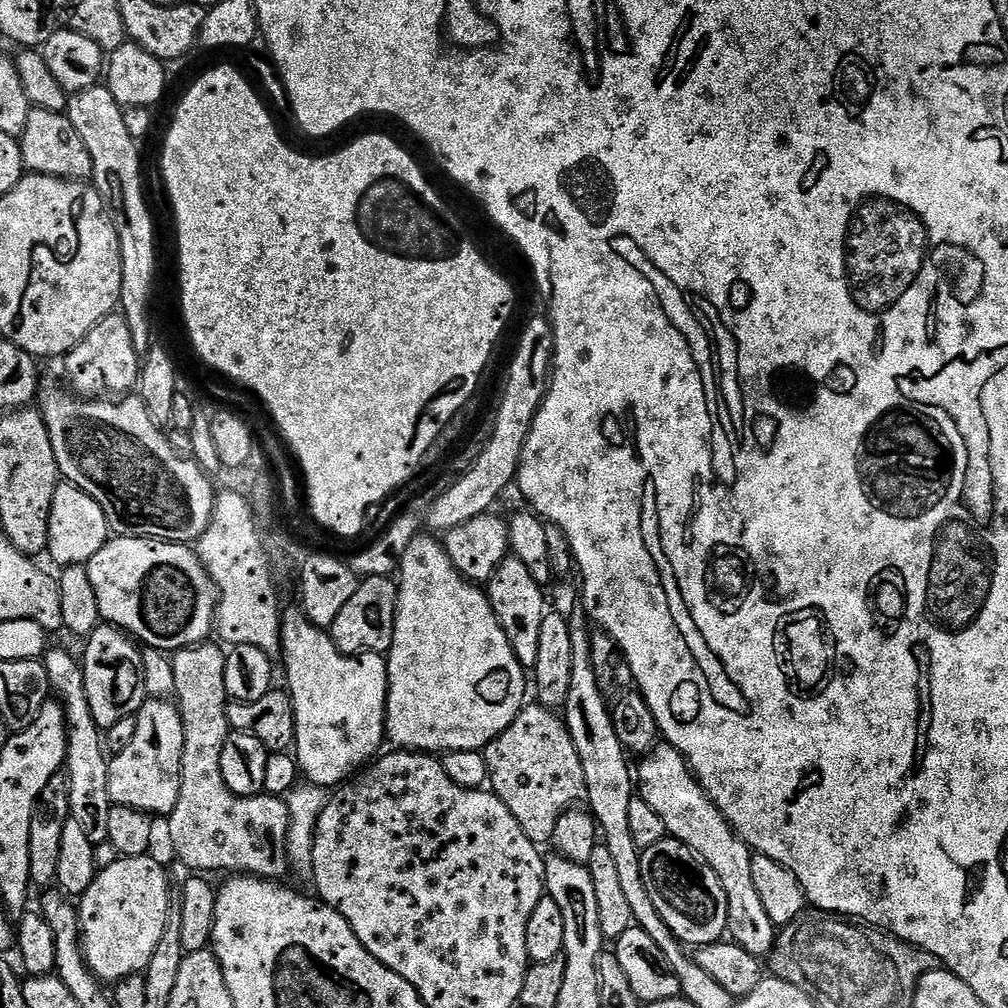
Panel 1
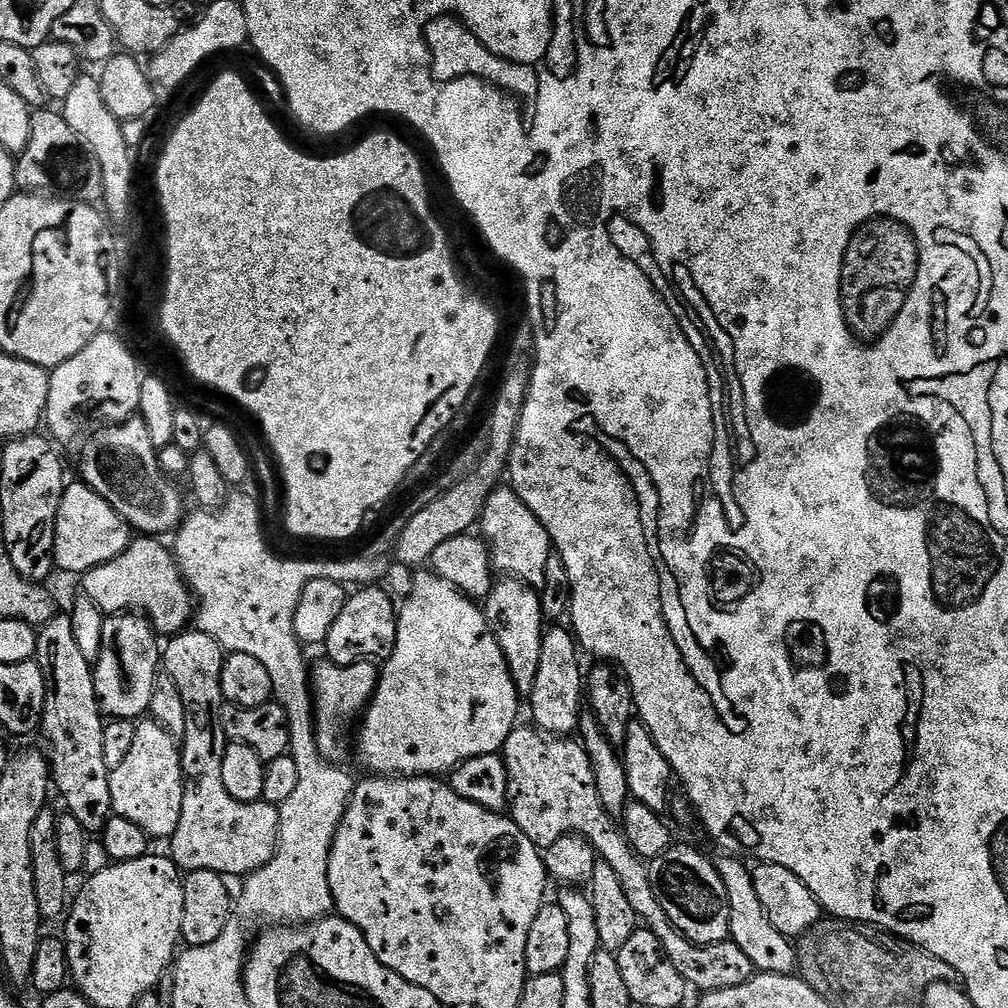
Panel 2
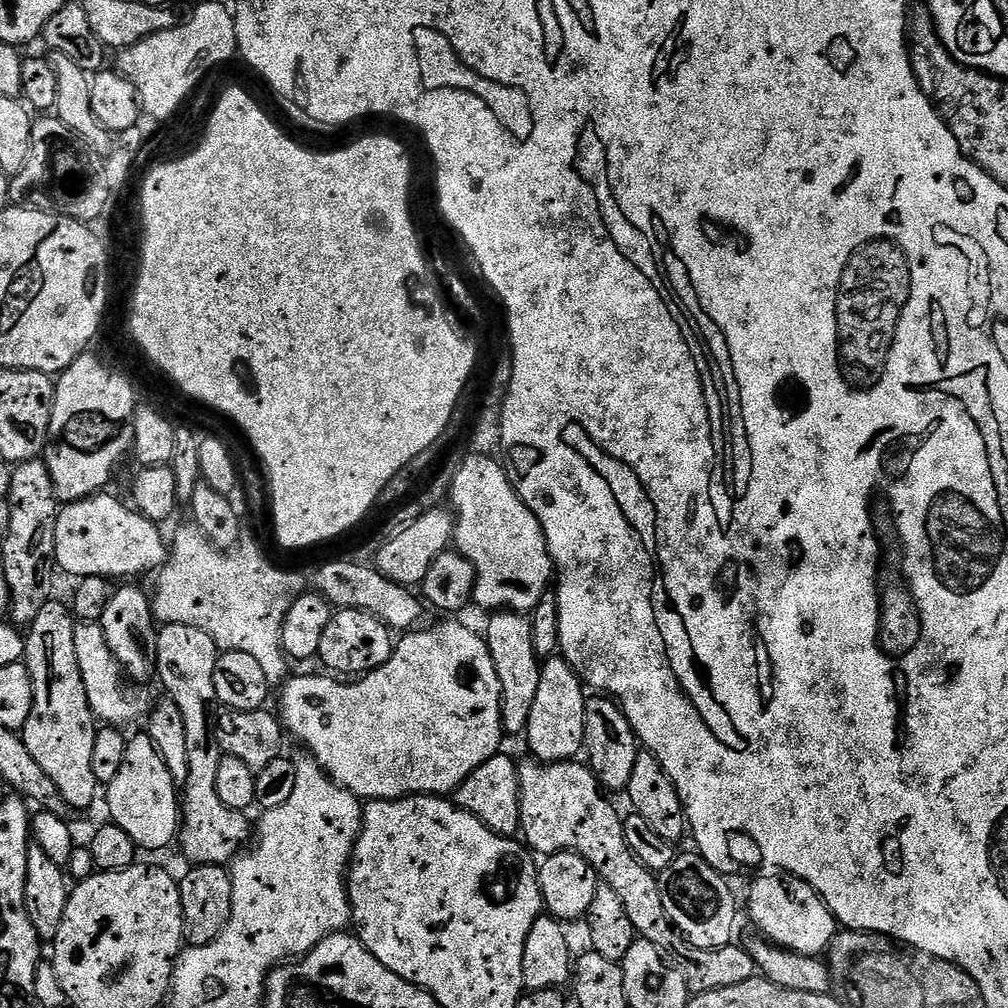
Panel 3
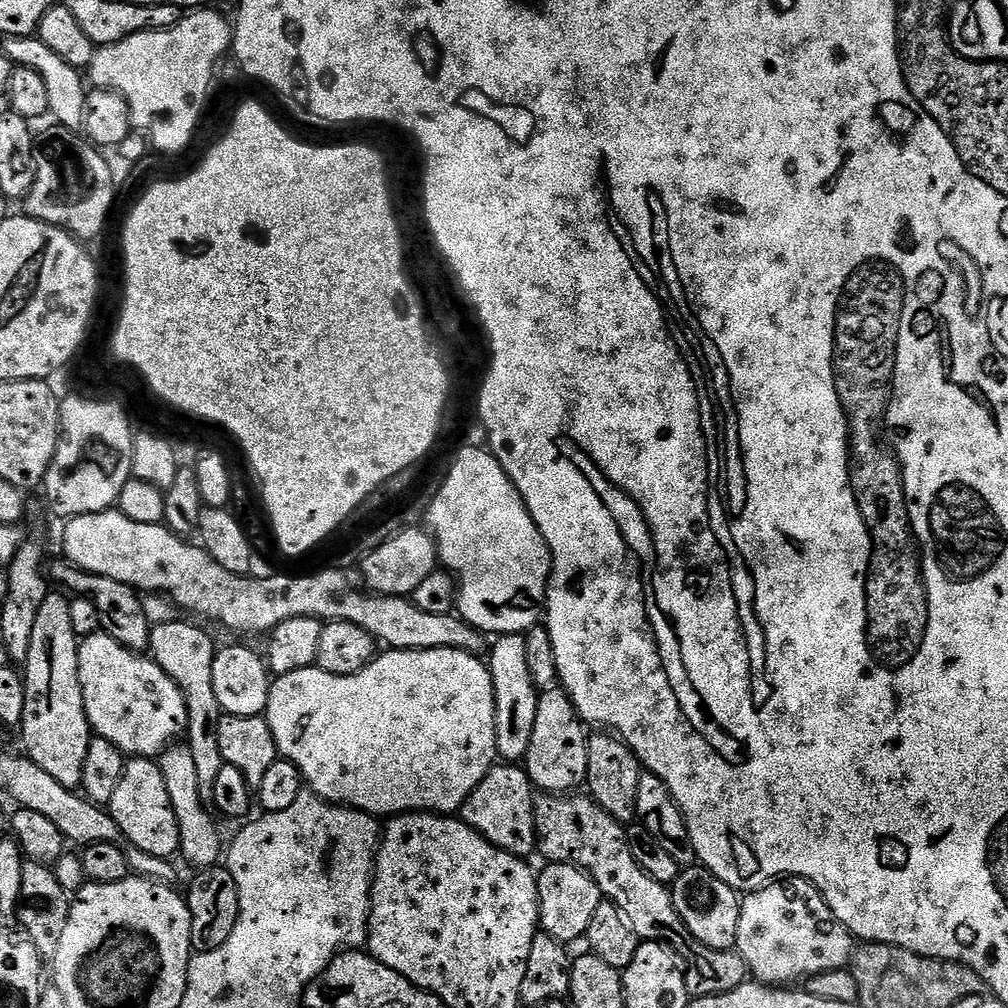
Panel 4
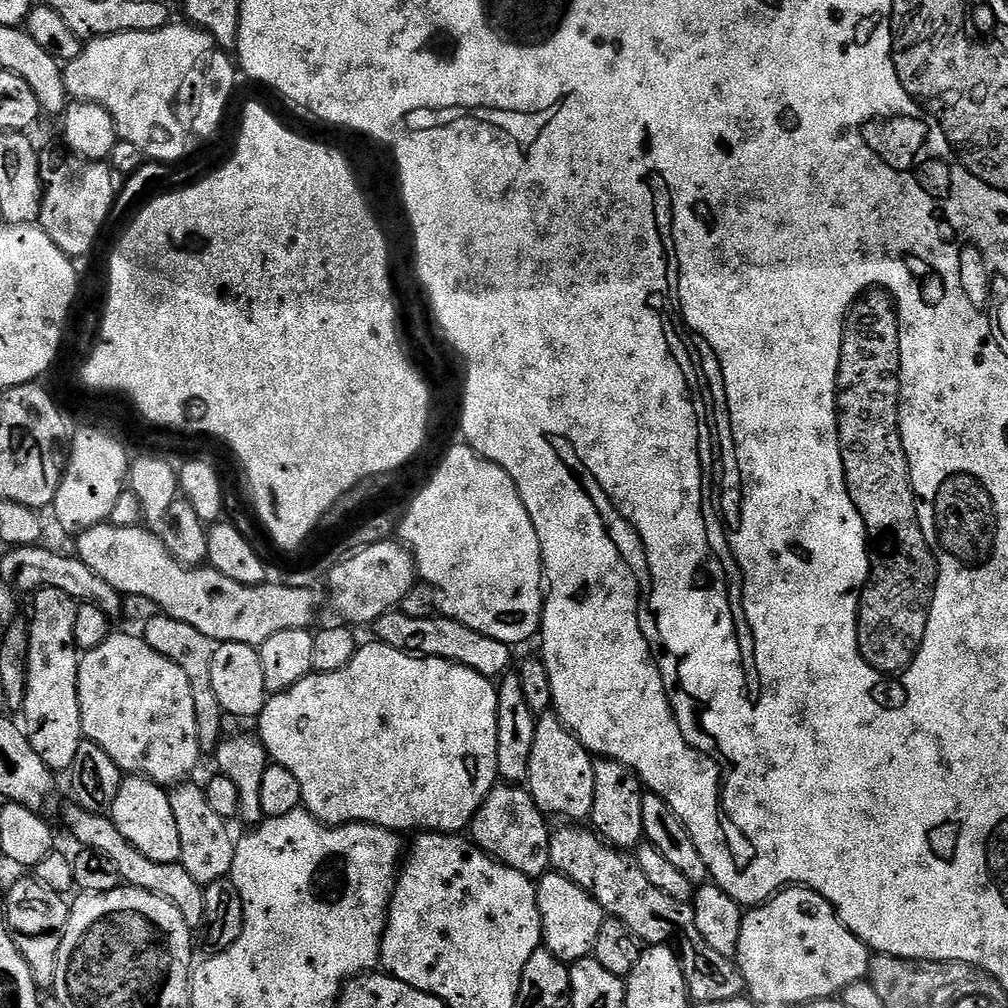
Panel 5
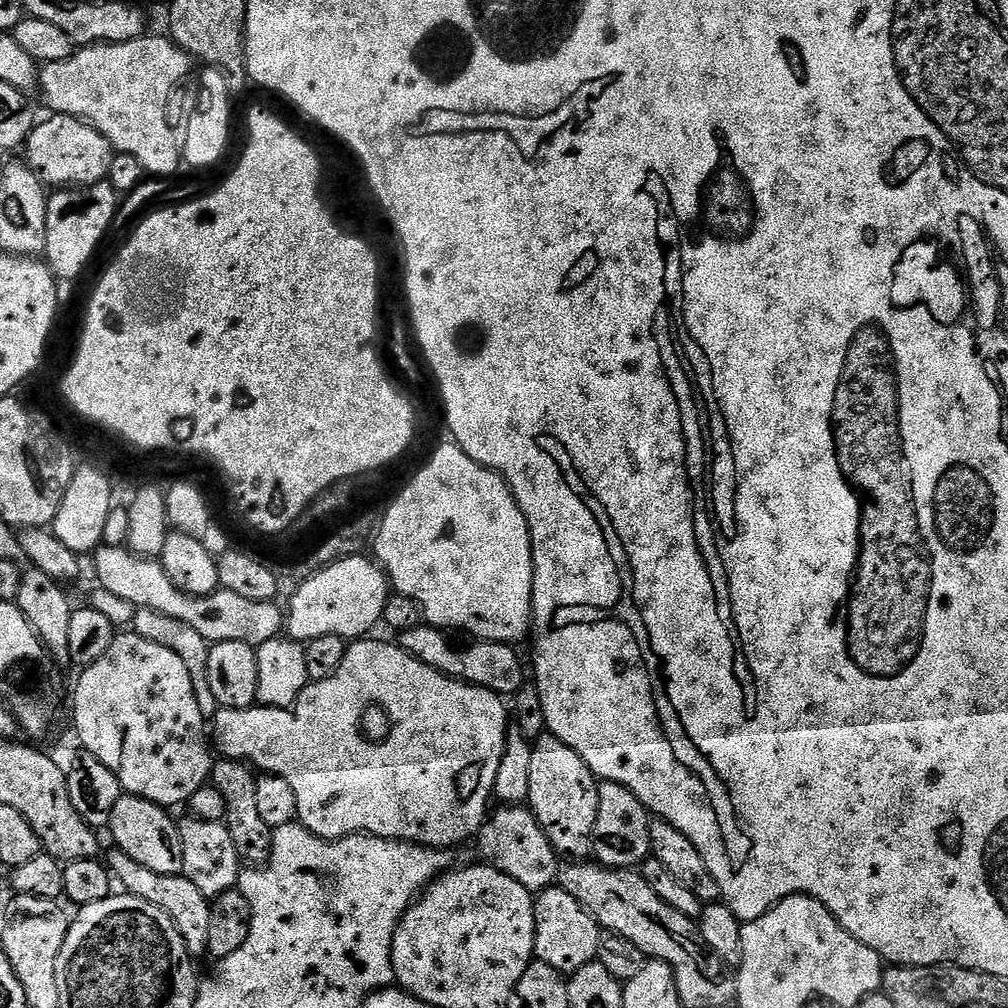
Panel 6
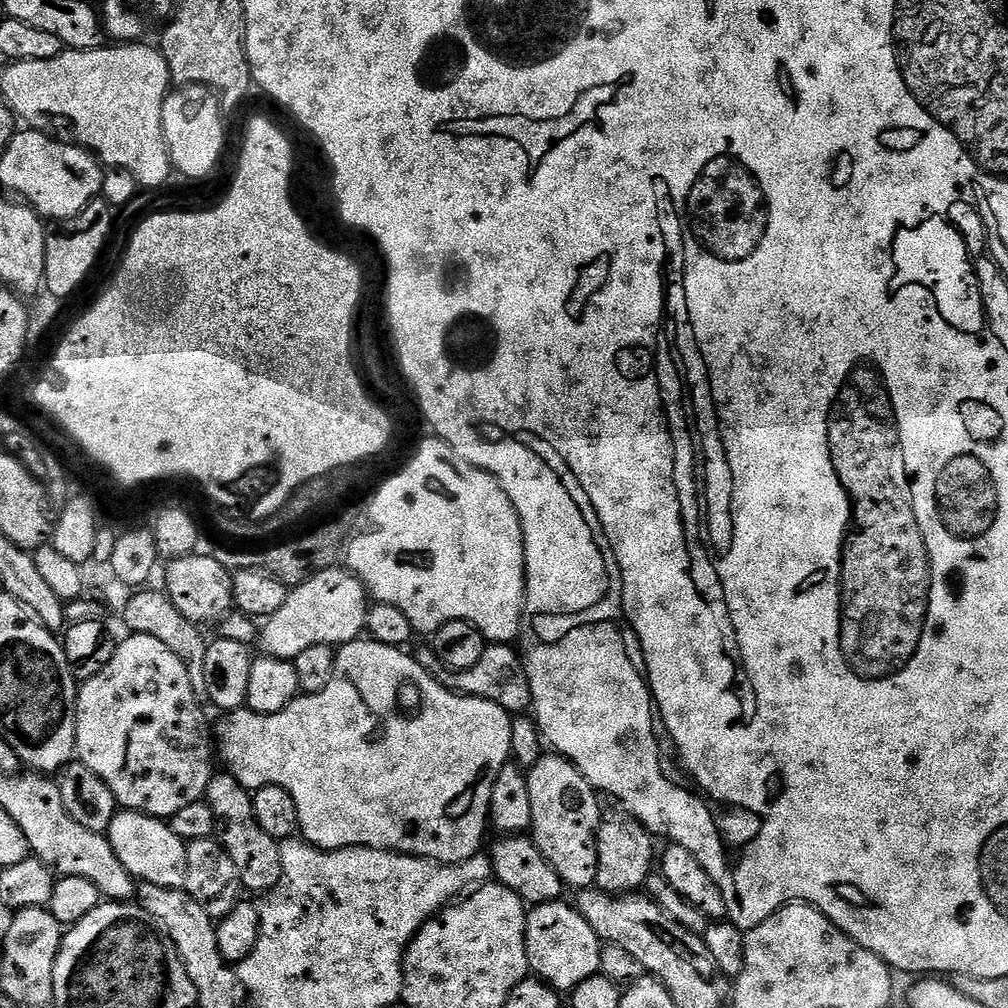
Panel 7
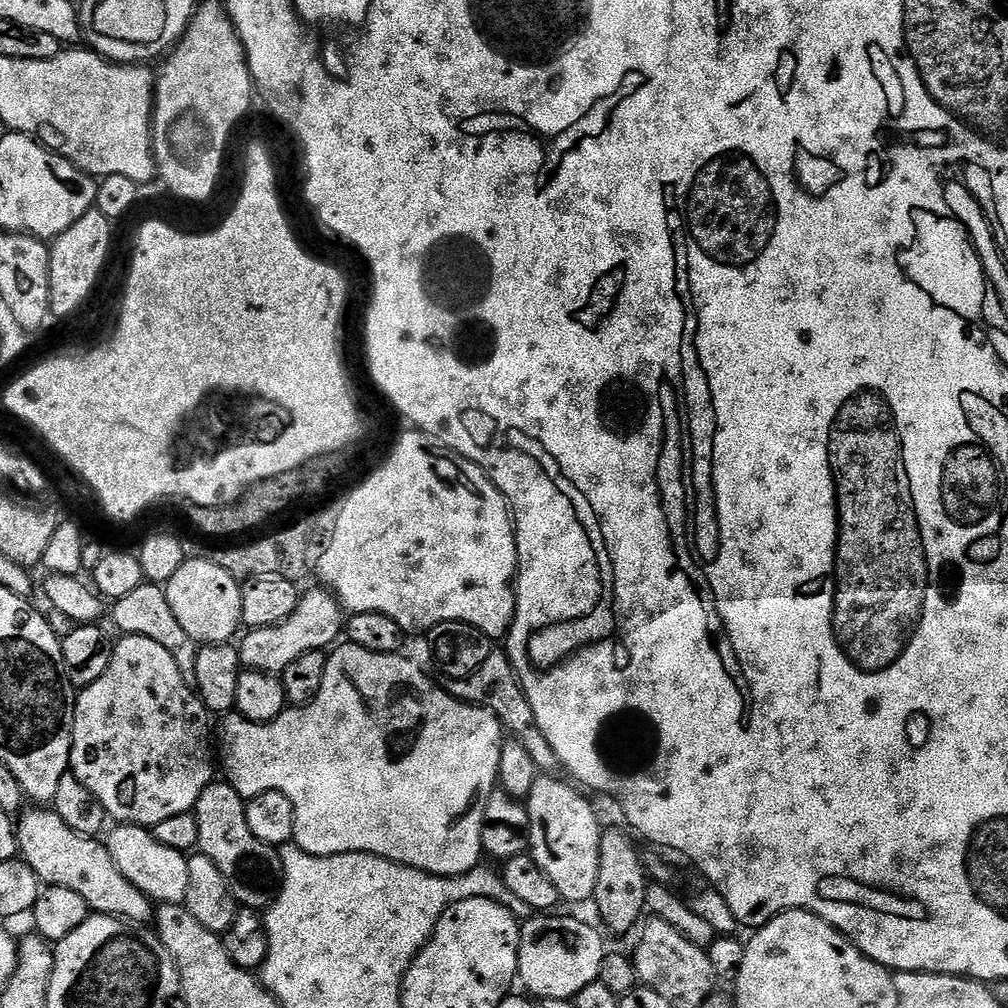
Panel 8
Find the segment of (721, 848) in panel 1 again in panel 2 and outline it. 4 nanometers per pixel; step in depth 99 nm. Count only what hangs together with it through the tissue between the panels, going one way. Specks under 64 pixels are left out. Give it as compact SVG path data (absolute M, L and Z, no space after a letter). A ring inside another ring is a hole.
M721 855L715 861L718 874L722 878L722 886L726 886L726 898L730 902L730 930L728 931L732 943L738 946L738 950L746 953L750 958L753 969L756 972L769 972L770 974L782 974L791 976L797 971L796 949L793 941L783 936L770 922L770 918L764 912L762 902L758 898L758 890L754 890L754 878L752 868L743 859Z

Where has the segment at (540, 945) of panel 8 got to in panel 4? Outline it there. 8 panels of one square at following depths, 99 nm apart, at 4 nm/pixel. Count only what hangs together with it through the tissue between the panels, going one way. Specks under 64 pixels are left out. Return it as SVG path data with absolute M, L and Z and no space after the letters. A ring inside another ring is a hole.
M551 862L539 869L536 878L538 902L540 903L540 928L543 935L552 936L561 944L571 945L571 940L587 937L590 918L594 918L594 910L598 910L600 887L587 872L572 864L553 864Z

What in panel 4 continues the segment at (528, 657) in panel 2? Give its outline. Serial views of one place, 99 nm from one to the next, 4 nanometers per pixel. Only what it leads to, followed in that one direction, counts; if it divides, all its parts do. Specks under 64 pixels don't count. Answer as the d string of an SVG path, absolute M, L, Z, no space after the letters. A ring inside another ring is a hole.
M523 635L495 637L491 641L486 663L494 686L494 738L497 757L504 762L523 761L530 750L530 738L534 735L534 718L538 718L540 701L540 693L537 692L534 682L530 682L530 670L526 663L526 642Z

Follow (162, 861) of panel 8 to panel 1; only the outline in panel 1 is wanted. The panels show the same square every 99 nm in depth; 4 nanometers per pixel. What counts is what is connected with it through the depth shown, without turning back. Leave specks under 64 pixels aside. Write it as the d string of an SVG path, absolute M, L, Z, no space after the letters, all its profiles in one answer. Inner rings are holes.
M148 698L136 713L136 729L134 738L126 750L115 753L108 762L108 781L110 782L110 798L113 805L121 804L151 814L156 818L166 818L178 806L180 793L180 767L184 753L184 731L180 710L168 698Z

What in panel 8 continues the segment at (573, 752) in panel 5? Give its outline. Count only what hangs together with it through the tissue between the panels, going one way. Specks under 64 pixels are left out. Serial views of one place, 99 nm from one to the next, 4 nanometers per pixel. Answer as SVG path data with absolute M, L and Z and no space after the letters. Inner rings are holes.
M556 774L537 775L534 787L530 789L527 798L528 817L528 846L534 862L542 866L546 878L558 886L561 901L569 900L572 904L580 904L583 900L591 901L598 886L598 866L600 865L600 837L602 827L592 804L583 796L585 793L579 787L571 788L564 780L559 780Z

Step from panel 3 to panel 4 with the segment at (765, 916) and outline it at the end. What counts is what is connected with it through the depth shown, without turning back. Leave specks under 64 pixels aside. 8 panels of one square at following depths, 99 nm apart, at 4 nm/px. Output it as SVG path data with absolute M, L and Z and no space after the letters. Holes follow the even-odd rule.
M785 876L749 891L741 899L735 951L759 983L792 986L795 980L804 982L810 976L845 967L852 958L854 937L810 881Z

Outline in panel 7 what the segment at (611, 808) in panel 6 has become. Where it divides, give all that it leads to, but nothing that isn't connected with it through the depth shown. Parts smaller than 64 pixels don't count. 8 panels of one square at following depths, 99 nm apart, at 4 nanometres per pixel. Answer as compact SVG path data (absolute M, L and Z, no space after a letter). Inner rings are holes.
M615 810L616 812L605 811L600 818L600 829L596 831L596 849L598 850L598 874L596 875L595 887L602 892L613 894L632 894L643 889L647 885L649 876L654 872L654 857L658 848L655 848L654 837L648 831L648 827L638 818L634 818L629 812Z

